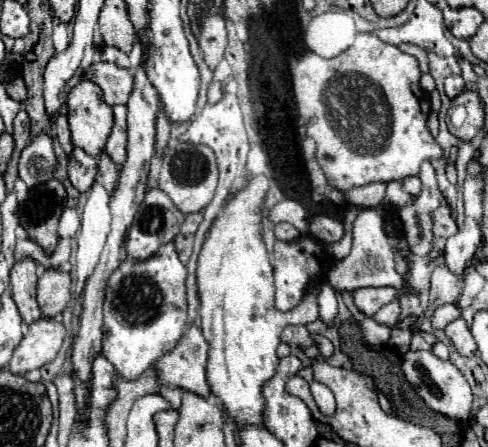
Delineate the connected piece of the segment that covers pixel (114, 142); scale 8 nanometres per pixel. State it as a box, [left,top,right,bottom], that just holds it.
[106,106,126,168]

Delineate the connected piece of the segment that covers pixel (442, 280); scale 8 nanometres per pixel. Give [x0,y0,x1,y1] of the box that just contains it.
[430,266,464,310]

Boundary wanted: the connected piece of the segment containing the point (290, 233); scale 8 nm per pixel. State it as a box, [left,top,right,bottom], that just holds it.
[274,222,300,242]

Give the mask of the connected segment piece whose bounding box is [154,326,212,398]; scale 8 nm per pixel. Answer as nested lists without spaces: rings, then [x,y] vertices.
[[[190,326],[186,336],[178,342],[178,346],[154,364],[160,374],[160,382],[208,398],[212,394],[206,382],[208,348],[210,346],[204,340],[202,330],[198,326]]]

